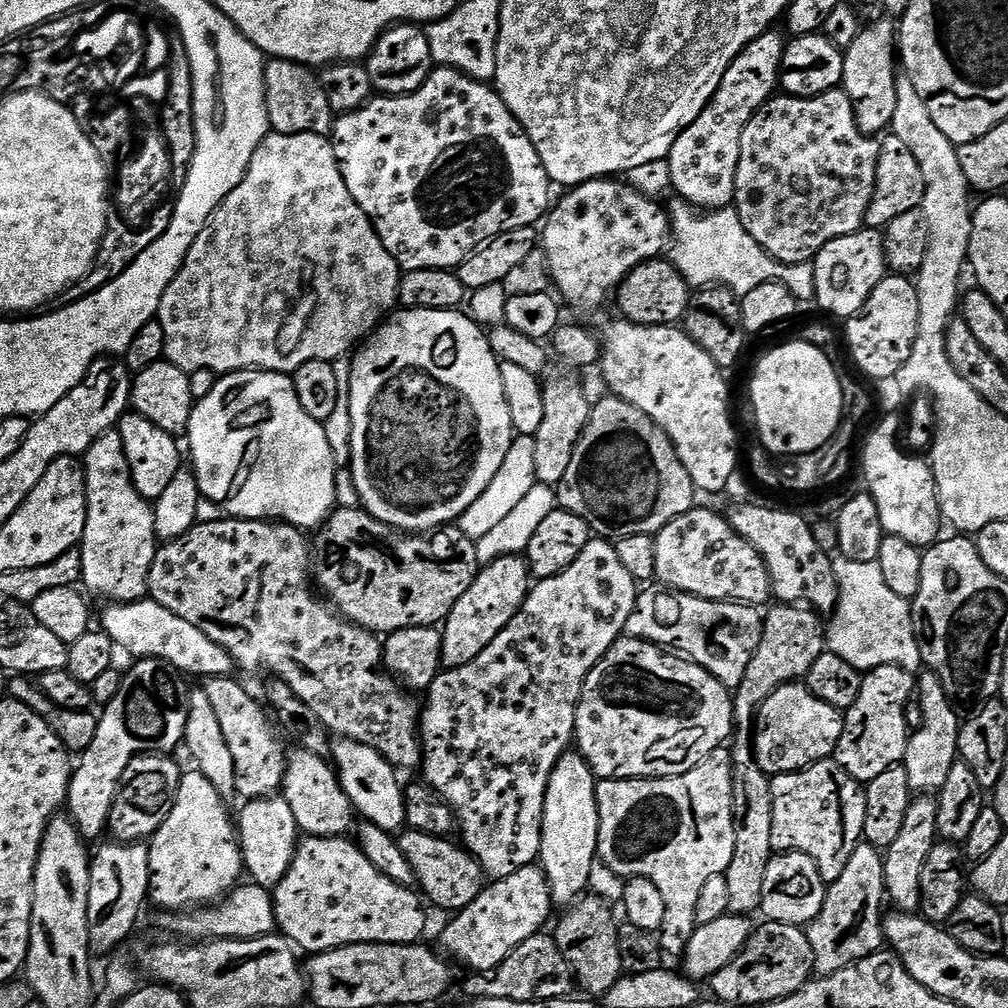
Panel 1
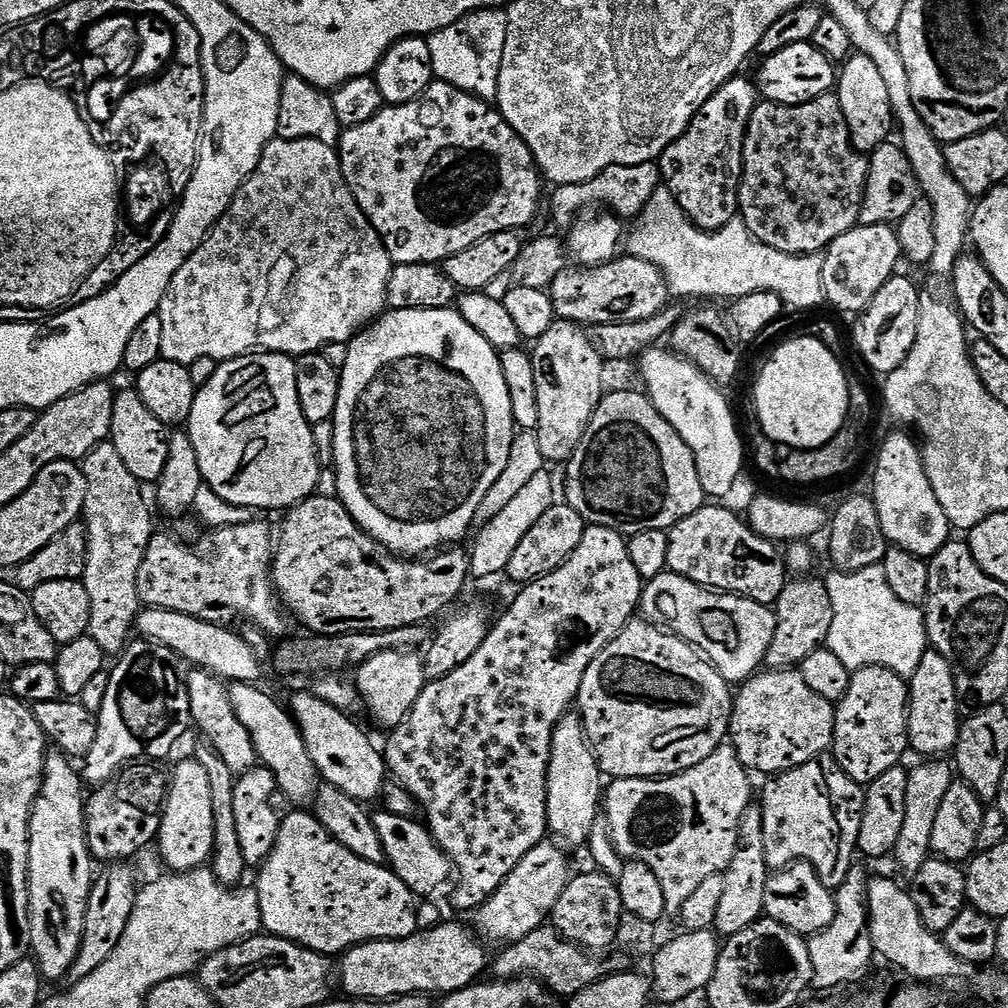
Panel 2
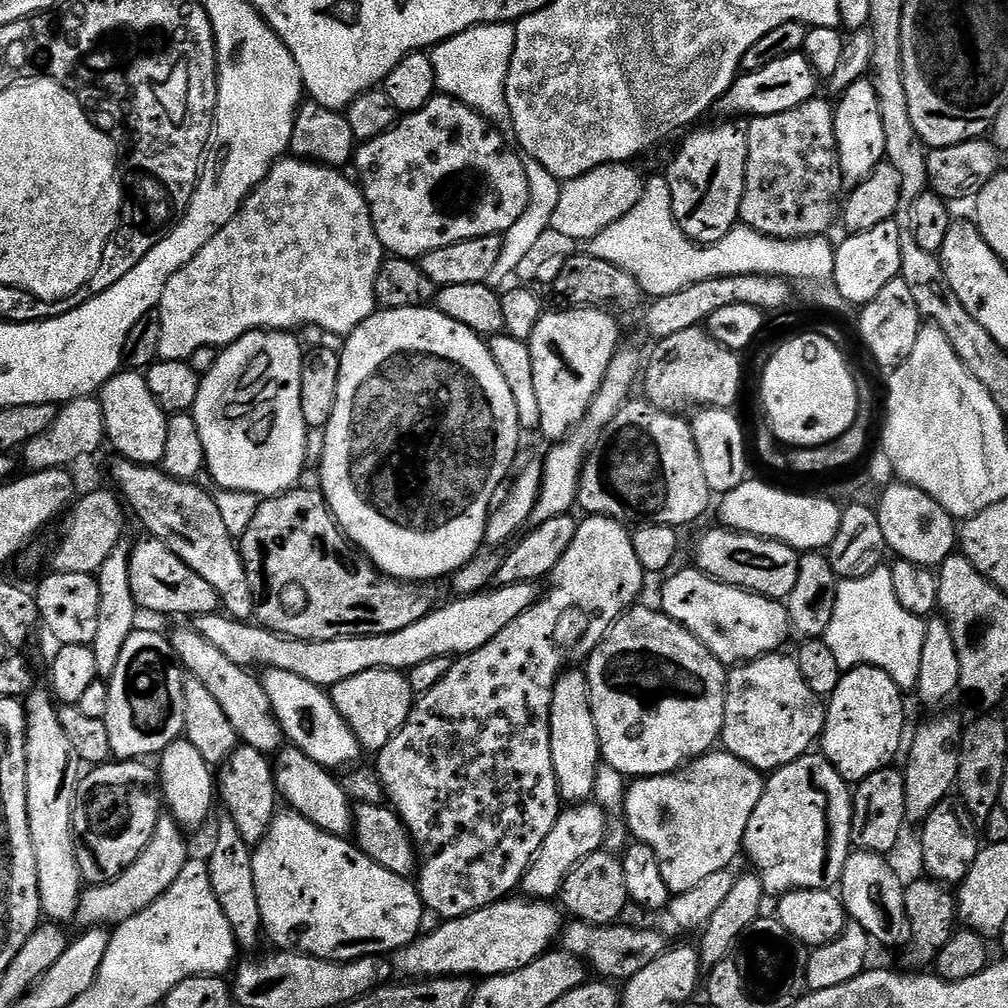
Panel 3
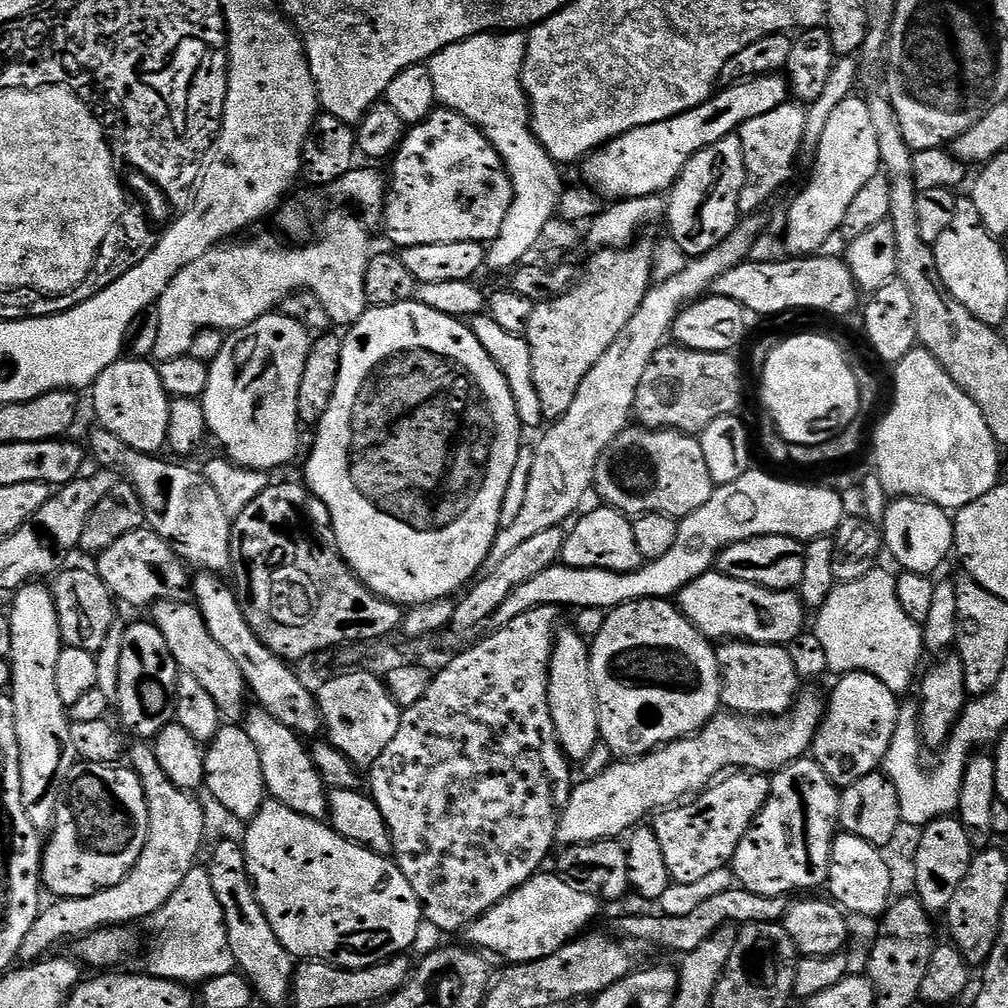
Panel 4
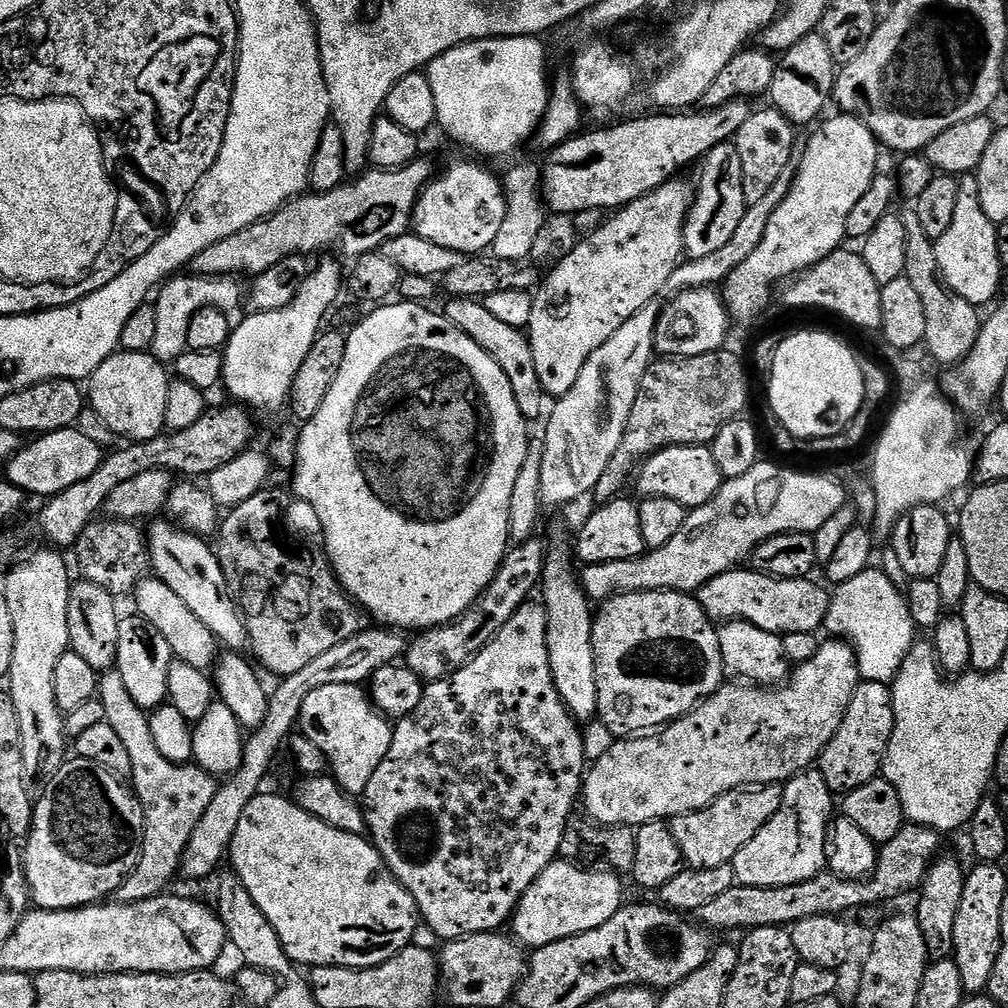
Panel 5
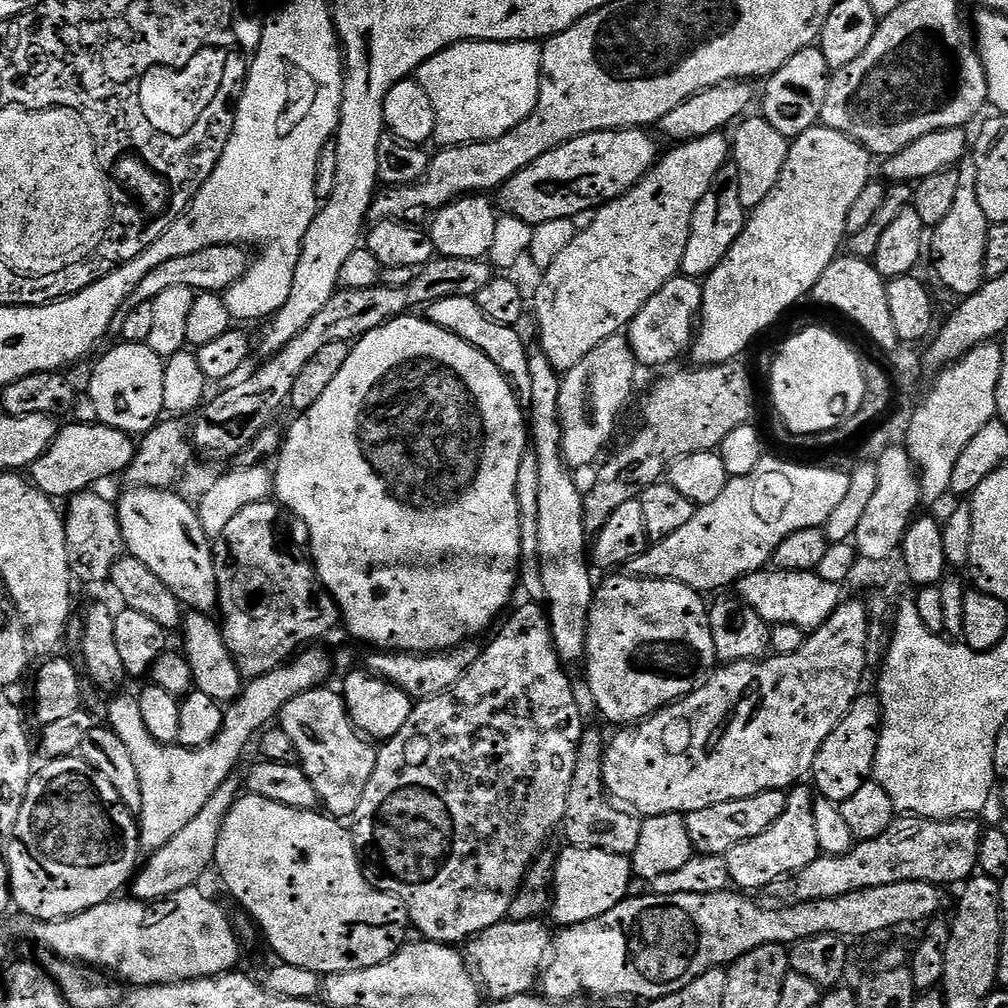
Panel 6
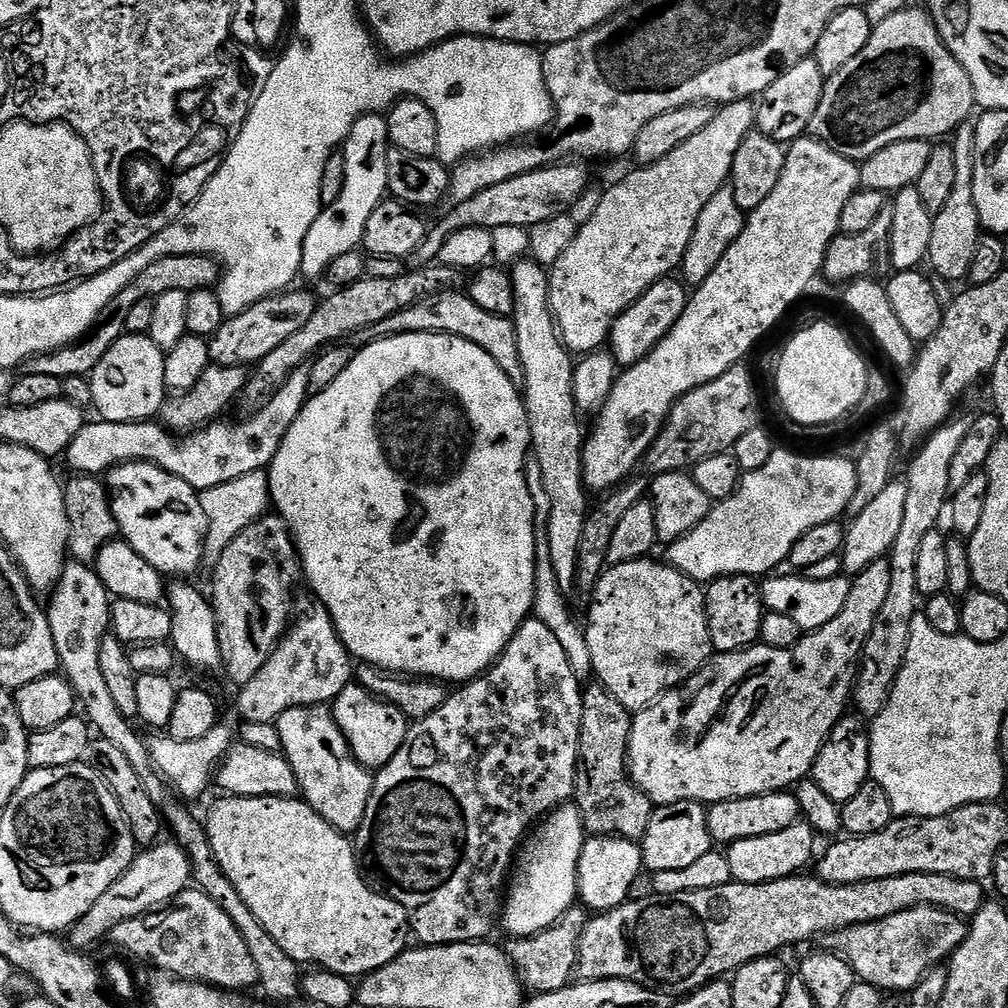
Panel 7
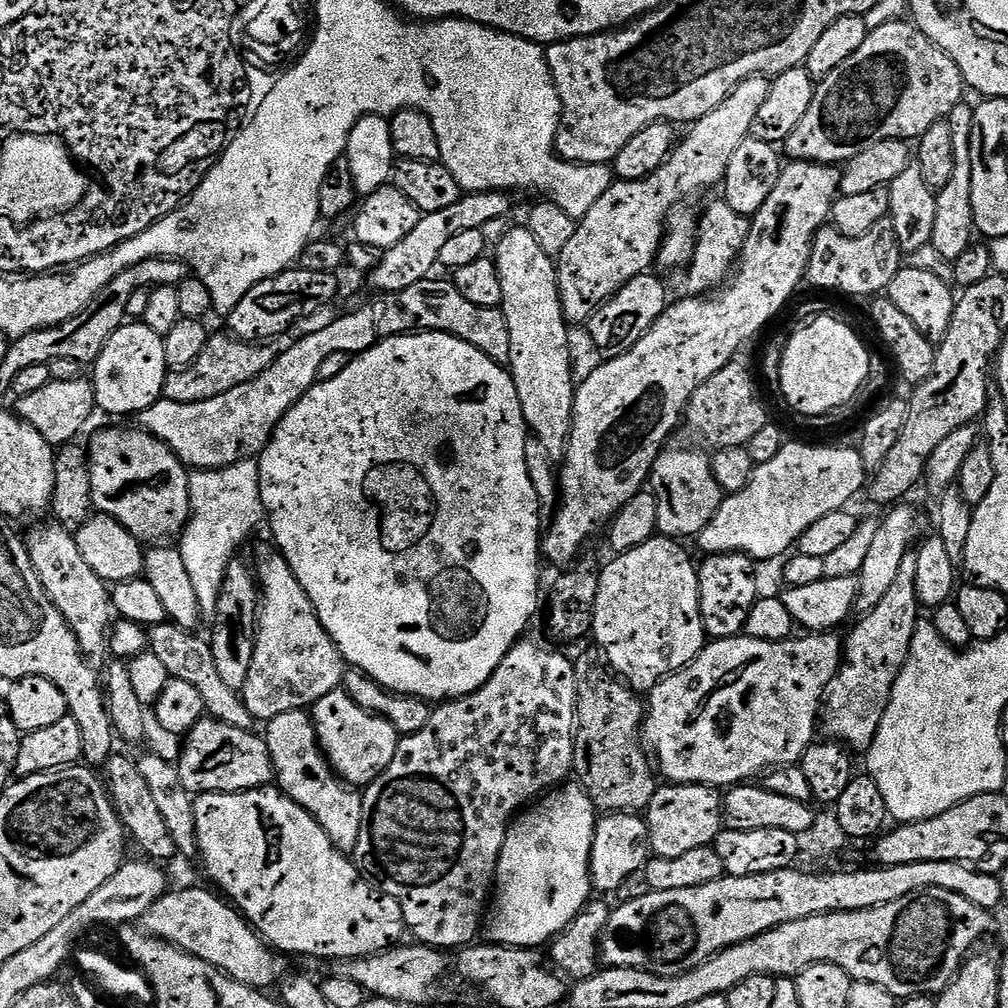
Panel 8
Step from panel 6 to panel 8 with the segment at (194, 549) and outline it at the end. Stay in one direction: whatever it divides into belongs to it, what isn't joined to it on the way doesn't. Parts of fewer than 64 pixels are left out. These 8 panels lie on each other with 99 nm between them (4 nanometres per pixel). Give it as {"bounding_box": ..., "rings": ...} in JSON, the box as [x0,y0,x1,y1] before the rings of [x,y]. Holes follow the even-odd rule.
{"bounding_box":[86,427,191,542],"rings":[[[139,427],[104,428],[86,444],[92,507],[114,518],[141,542],[160,542],[163,536],[179,537],[191,514],[189,469],[164,445]]]}

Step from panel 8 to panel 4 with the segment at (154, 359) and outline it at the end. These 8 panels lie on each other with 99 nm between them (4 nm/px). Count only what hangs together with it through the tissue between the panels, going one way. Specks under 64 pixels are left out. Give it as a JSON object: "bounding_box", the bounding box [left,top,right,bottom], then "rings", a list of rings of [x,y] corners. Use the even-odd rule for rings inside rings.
{"bounding_box":[90,358,170,453],"rings":[[[121,358],[102,370],[90,389],[92,408],[100,419],[99,427],[122,438],[126,446],[139,452],[159,453],[168,443],[170,397],[162,386],[159,367],[145,360]]]}

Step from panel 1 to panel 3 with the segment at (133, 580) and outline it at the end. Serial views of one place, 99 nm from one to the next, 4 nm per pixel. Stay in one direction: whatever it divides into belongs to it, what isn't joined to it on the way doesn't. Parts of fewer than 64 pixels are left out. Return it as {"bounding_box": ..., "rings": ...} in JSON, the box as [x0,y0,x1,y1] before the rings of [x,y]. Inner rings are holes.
{"bounding_box":[90,543,137,680],"rings":[[[127,543],[114,546],[114,550],[106,562],[102,562],[100,571],[95,573],[98,582],[98,634],[90,647],[94,650],[94,662],[98,666],[97,677],[107,680],[114,674],[114,666],[118,666],[118,658],[122,655],[122,646],[126,646],[126,638],[137,631],[136,599],[130,590],[130,548]]]}

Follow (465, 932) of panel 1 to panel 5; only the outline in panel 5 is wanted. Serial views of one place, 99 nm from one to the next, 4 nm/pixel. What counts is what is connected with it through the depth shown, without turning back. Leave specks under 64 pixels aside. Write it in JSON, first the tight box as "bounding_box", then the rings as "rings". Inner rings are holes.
{"bounding_box":[582,638,861,826],"rings":[[[828,638],[821,643],[819,650],[810,658],[810,662],[802,662],[791,669],[790,675],[783,684],[779,686],[764,687],[753,686],[747,682],[728,682],[714,693],[708,696],[692,712],[687,712],[680,720],[673,720],[670,724],[665,724],[663,728],[653,731],[651,734],[640,734],[635,738],[620,738],[602,754],[602,758],[591,761],[586,775],[582,781],[582,808],[595,823],[609,826],[639,826],[648,824],[651,820],[661,822],[671,821],[674,816],[684,816],[687,812],[697,812],[706,806],[710,806],[714,801],[735,788],[746,788],[749,784],[779,784],[792,779],[802,771],[811,769],[819,761],[824,748],[834,738],[838,726],[842,726],[842,718],[846,718],[846,710],[850,706],[850,698],[854,698],[854,690],[861,684],[860,671],[856,655],[850,645],[843,640]]]}

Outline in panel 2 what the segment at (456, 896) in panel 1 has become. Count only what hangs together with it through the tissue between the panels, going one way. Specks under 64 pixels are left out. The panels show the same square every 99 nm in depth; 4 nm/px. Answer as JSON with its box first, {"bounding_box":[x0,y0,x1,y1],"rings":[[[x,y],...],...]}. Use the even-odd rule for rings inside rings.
{"bounding_box":[371,810,454,898],"rings":[[[383,810],[371,813],[374,830],[378,830],[378,838],[382,841],[382,850],[387,867],[395,872],[396,877],[411,890],[413,896],[423,898],[432,896],[444,883],[451,881],[454,869],[438,842],[430,834],[427,824],[416,818],[401,818],[399,814],[390,814]]]}

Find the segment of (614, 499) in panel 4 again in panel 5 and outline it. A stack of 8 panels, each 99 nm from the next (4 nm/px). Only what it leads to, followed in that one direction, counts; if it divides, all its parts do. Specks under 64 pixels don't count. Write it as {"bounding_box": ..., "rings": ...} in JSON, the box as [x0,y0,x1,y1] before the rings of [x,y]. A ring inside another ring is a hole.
{"bounding_box":[634,444,722,509],"rings":[[[695,444],[694,446],[674,446],[663,448],[660,452],[653,452],[647,460],[639,465],[634,476],[634,488],[641,493],[641,497],[670,498],[670,502],[678,502],[686,509],[701,508],[706,502],[710,502],[718,494],[722,483],[722,477],[718,470],[718,462],[714,462],[714,454],[711,447]]]}

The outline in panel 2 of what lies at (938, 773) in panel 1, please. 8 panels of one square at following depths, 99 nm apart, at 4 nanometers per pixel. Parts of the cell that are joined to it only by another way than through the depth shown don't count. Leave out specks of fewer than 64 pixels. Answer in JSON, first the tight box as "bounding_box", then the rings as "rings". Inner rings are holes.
{"bounding_box":[907,650,962,758],"rings":[[[929,650],[922,654],[918,670],[907,681],[908,685],[908,747],[920,758],[944,758],[955,749],[962,723],[962,701],[956,693],[954,670],[942,654]]]}

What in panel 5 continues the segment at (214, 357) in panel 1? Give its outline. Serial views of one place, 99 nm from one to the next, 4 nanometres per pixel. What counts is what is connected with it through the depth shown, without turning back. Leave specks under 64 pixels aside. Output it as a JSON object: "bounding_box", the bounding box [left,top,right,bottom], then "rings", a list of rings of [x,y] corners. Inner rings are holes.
{"bounding_box":[150,274,237,362],"rings":[[[177,274],[171,277],[159,289],[154,300],[157,318],[154,342],[150,349],[152,355],[161,362],[171,362],[188,351],[186,334],[190,331],[190,318],[194,318],[194,314],[198,314],[198,310],[203,308],[231,309],[231,304],[236,300],[236,284],[237,281],[230,276]]]}

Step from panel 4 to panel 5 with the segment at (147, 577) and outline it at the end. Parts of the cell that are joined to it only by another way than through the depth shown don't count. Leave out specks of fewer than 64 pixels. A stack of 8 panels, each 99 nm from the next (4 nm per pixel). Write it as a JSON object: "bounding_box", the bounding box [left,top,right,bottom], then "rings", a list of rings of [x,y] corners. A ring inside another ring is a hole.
{"bounding_box":[74,518,150,598],"rings":[[[97,518],[78,538],[74,555],[80,567],[79,575],[85,580],[94,582],[94,586],[102,586],[117,598],[135,593],[141,580],[150,572],[148,559],[148,542],[143,531],[139,532],[135,523],[127,520]]]}

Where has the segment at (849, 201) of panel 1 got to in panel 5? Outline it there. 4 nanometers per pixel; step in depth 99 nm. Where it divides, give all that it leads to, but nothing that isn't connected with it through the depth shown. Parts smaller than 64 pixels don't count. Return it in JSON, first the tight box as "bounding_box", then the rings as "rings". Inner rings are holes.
{"bounding_box":[734,106,798,205],"rings":[[[765,106],[757,107],[746,118],[742,130],[738,130],[734,137],[734,143],[738,150],[738,158],[742,158],[742,178],[744,179],[744,202],[745,205],[759,202],[778,182],[778,174],[786,170],[786,166],[793,163],[798,137],[797,129],[780,113],[777,108]]]}

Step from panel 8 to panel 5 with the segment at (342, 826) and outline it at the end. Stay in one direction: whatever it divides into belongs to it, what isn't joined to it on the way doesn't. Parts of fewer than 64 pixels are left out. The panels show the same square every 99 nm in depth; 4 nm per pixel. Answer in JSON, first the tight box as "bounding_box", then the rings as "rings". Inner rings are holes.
{"bounding_box":[299,684,393,798],"rings":[[[358,684],[321,686],[319,690],[310,690],[306,702],[302,702],[300,707],[299,735],[310,738],[310,742],[314,742],[314,746],[322,750],[322,754],[328,760],[330,775],[336,779],[340,789],[353,798],[363,797],[366,786],[370,786],[370,778],[374,778],[374,770],[378,770],[386,754],[390,754],[393,731],[393,721],[372,705],[371,696]]]}

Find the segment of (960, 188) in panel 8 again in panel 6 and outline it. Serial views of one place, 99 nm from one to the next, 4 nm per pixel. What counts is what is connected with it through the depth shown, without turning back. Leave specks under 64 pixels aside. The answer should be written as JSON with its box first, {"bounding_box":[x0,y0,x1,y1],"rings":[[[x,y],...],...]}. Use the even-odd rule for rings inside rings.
{"bounding_box":[930,158,988,298],"rings":[[[965,158],[958,165],[958,191],[951,209],[930,232],[930,256],[936,276],[956,295],[963,298],[974,294],[985,281],[986,234],[988,219],[978,203],[978,166],[975,159]]]}

